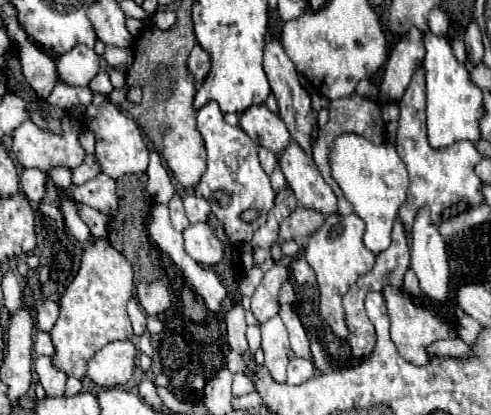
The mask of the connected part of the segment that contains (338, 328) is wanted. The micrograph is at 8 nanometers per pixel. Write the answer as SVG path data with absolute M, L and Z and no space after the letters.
M330 214L326 216L324 224L316 234L310 236L308 246L304 250L306 262L314 268L316 278L318 278L318 288L320 288L320 314L326 320L326 324L332 328L332 332L338 338L348 336L346 320L344 320L344 306L342 306L342 296L348 292L348 288L368 270L372 270L376 254L368 250L362 242L364 236L364 222L356 218L356 214L342 216L342 214Z

